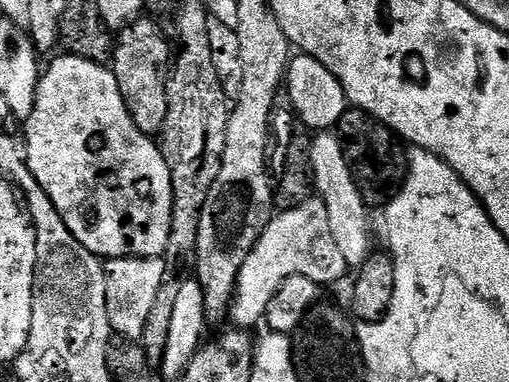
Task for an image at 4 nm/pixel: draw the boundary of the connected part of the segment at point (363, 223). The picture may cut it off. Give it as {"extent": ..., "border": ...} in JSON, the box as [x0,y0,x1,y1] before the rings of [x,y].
{"extent":[309,130,371,270],"border":[[[321,130],[309,144],[309,163],[311,165],[311,180],[315,185],[316,195],[321,197],[327,206],[328,222],[331,234],[343,254],[346,265],[356,270],[371,254],[369,248],[369,216],[364,196],[355,186],[349,164],[345,160],[345,151],[336,131]]]}

